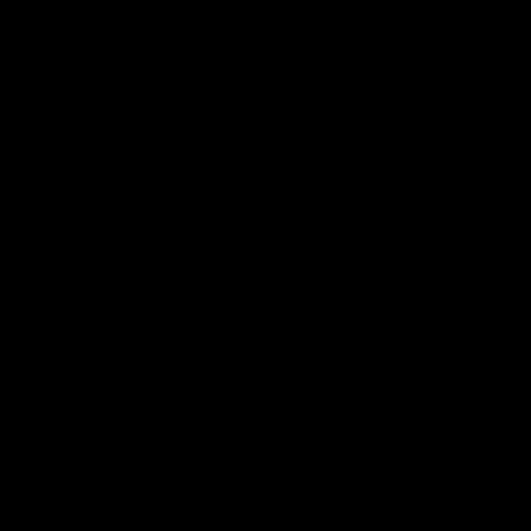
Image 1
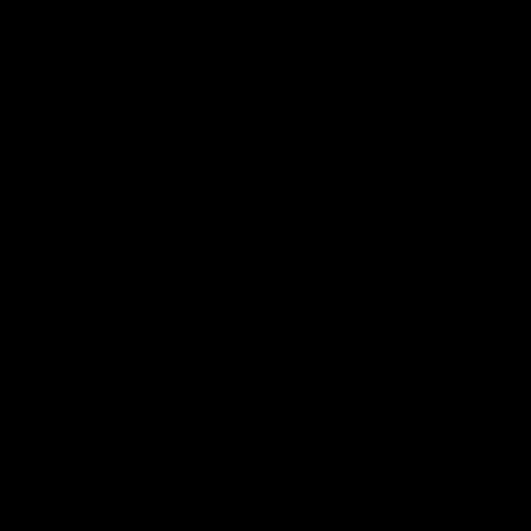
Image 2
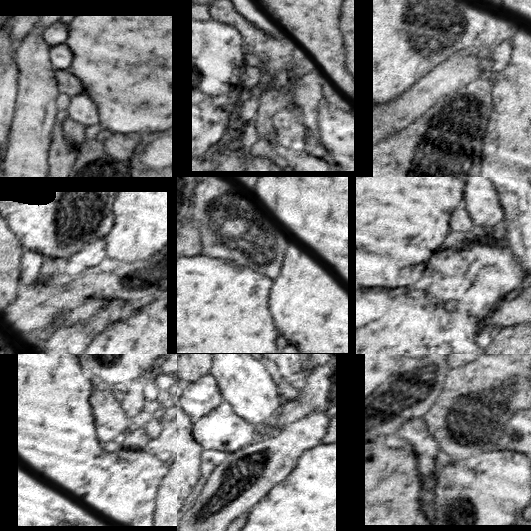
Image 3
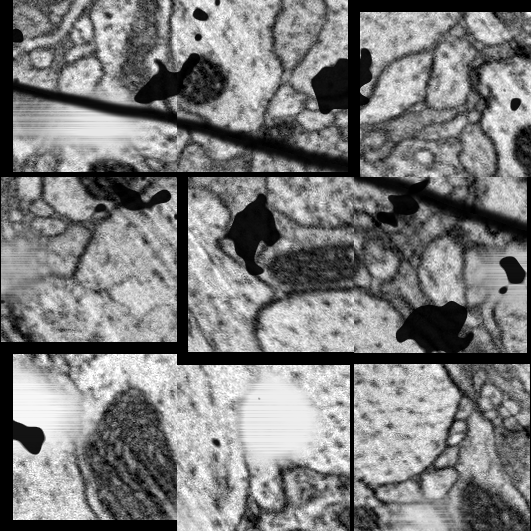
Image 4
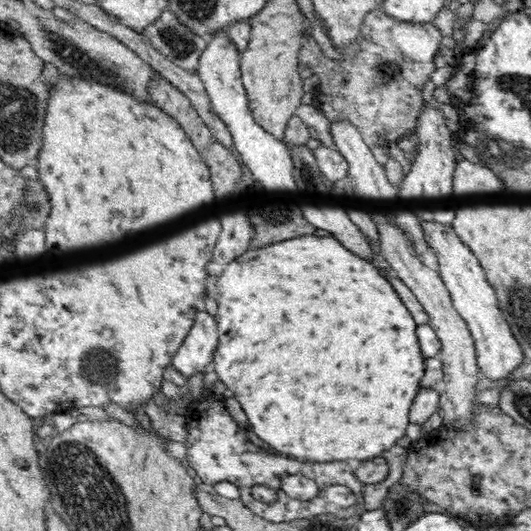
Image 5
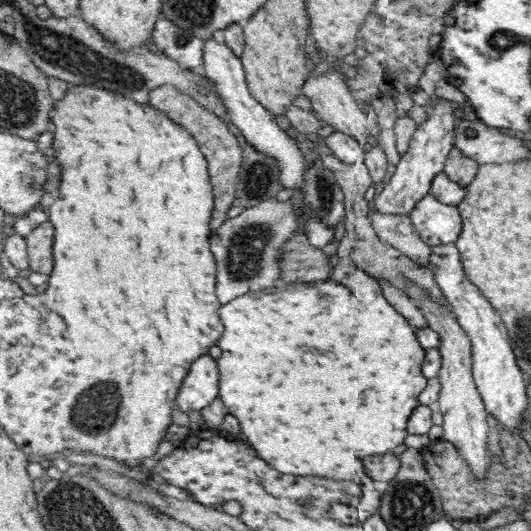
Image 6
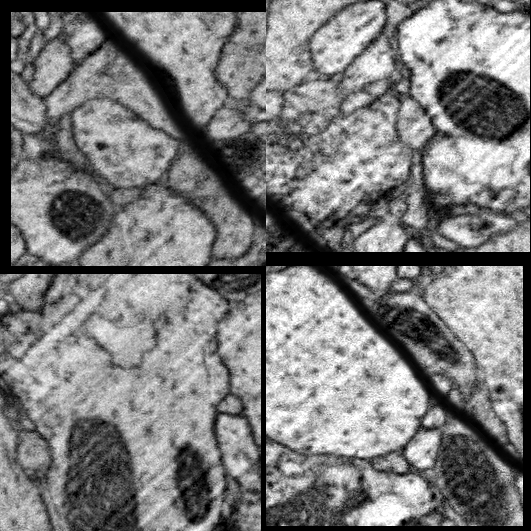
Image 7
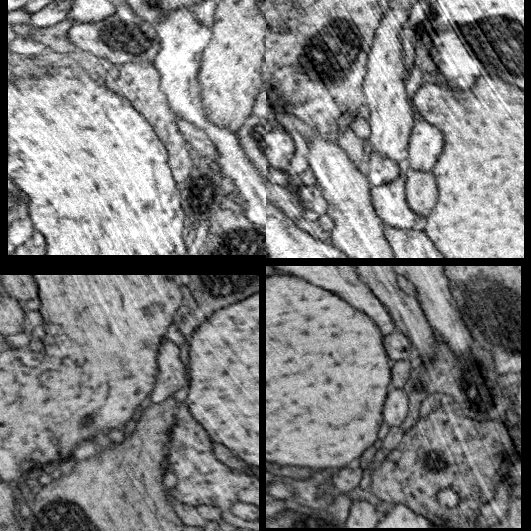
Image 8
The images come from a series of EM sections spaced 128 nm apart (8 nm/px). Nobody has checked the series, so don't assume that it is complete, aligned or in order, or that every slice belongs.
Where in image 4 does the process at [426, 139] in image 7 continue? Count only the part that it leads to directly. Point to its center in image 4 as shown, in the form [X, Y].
[480, 154]

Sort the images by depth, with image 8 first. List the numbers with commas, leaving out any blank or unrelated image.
8, 5, 6, 3, 7, 4

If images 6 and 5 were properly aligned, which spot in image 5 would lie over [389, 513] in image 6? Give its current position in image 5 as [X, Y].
[387, 515]

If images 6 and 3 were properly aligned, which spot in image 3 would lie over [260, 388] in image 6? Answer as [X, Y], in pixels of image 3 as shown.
[425, 194]

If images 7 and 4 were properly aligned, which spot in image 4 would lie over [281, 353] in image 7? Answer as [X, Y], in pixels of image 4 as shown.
[314, 382]

